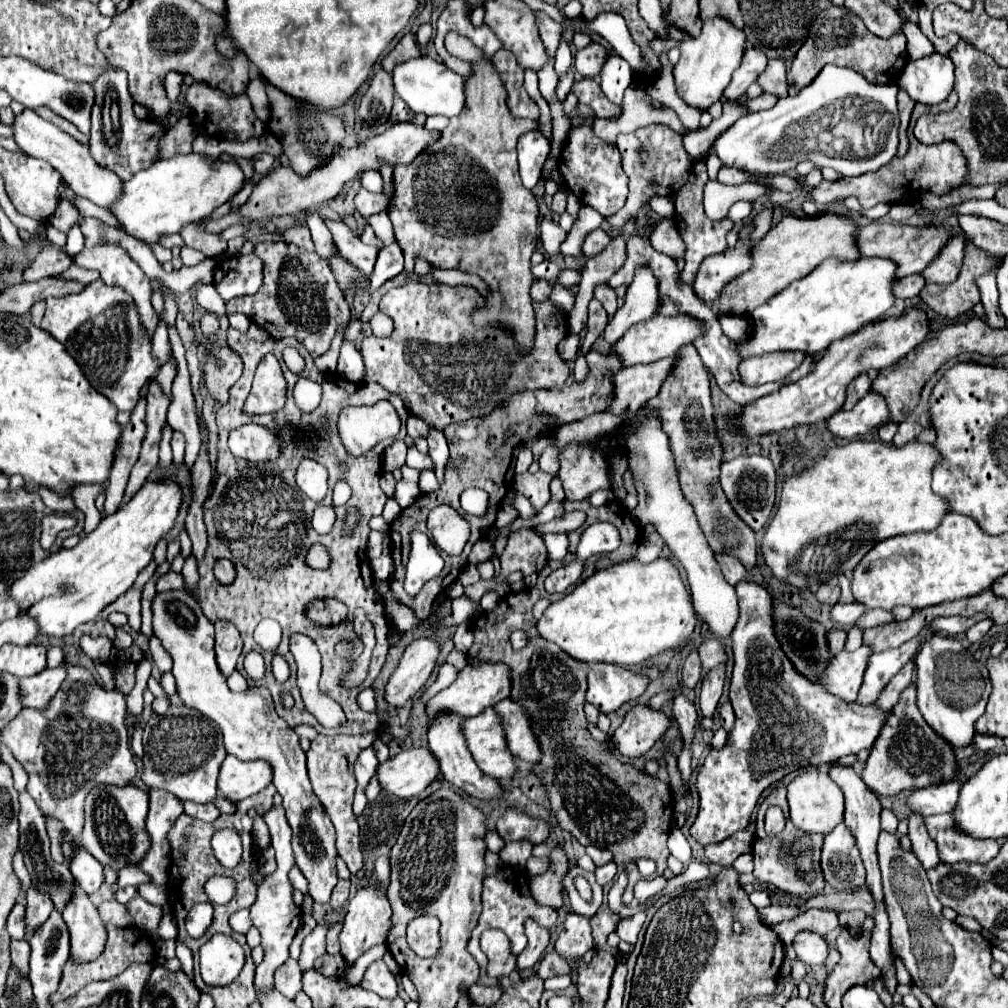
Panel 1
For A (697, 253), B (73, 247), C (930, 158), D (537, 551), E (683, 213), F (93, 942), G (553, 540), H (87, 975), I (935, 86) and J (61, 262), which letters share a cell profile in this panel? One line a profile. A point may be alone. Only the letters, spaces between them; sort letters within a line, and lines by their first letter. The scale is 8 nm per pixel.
A E
B
C
D
F
G
H
I
J

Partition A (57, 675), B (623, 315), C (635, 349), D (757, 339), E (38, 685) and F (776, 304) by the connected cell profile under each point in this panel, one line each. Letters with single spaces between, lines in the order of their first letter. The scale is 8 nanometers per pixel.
A E
B
C
D F

